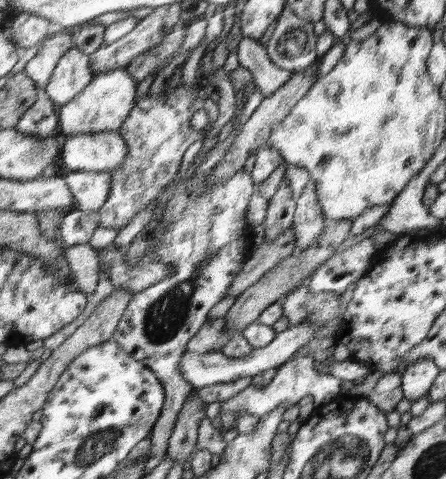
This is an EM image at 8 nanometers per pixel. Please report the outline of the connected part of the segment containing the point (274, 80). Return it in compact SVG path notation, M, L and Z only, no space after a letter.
M243 37L237 48L239 65L252 73L256 89L263 97L268 97L277 91L286 81L290 80L293 71L280 69L267 54L266 48L259 40Z

